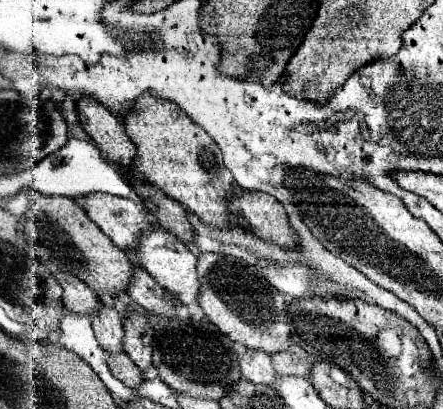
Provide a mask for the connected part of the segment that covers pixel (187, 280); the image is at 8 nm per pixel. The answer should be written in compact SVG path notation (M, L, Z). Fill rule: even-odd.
M154 227L154 231L150 233L142 233L140 237L140 247L136 253L140 265L170 293L174 293L178 297L178 301L182 305L192 305L198 303L200 297L200 279L196 273L196 255L182 243L178 241L172 233L166 233L160 227Z

